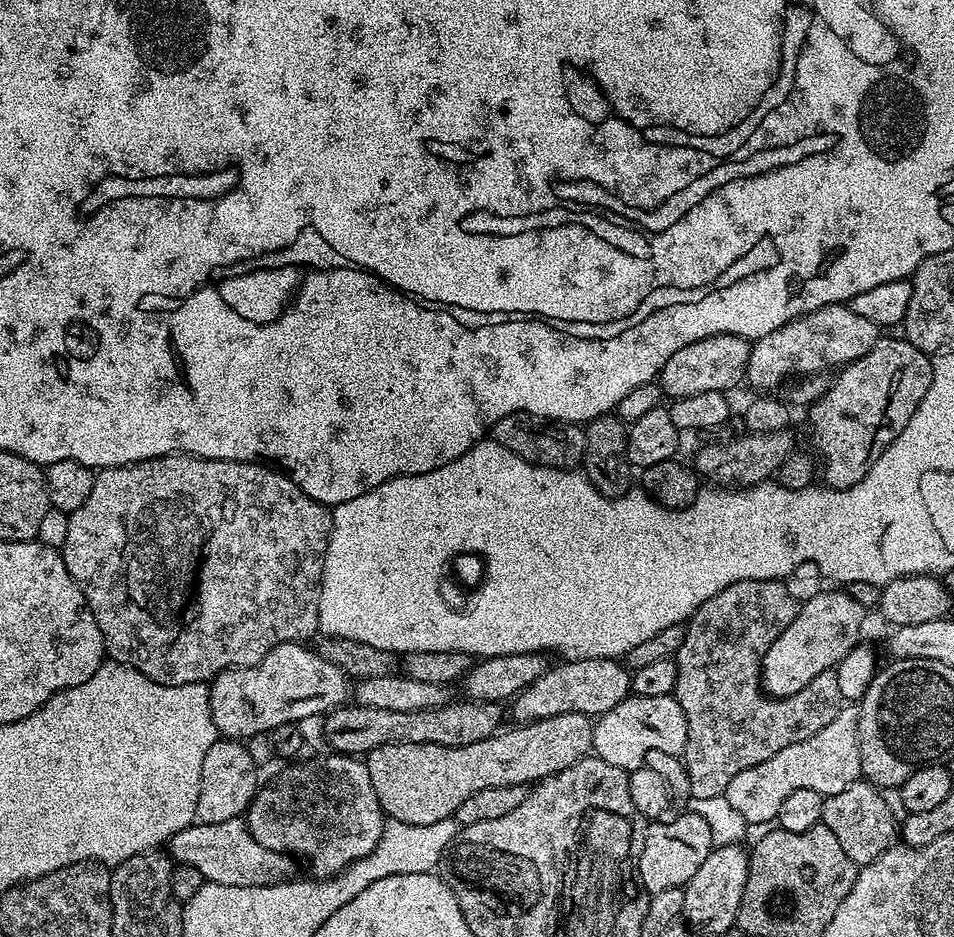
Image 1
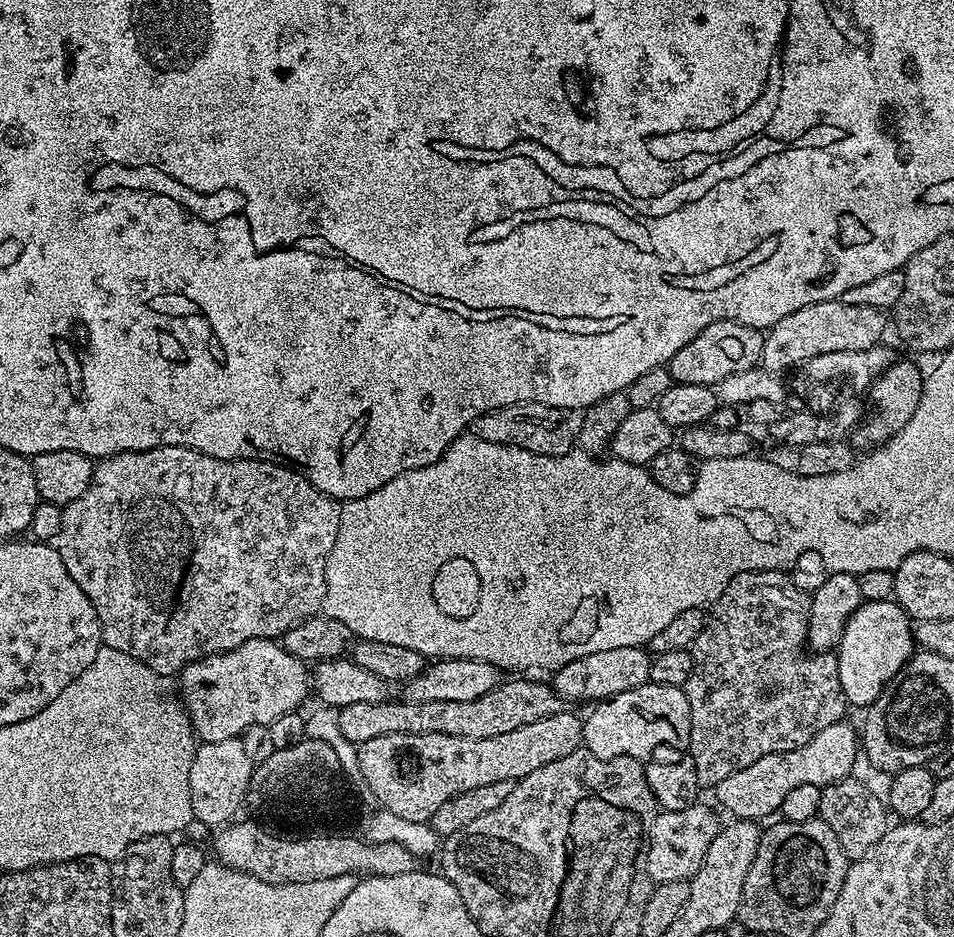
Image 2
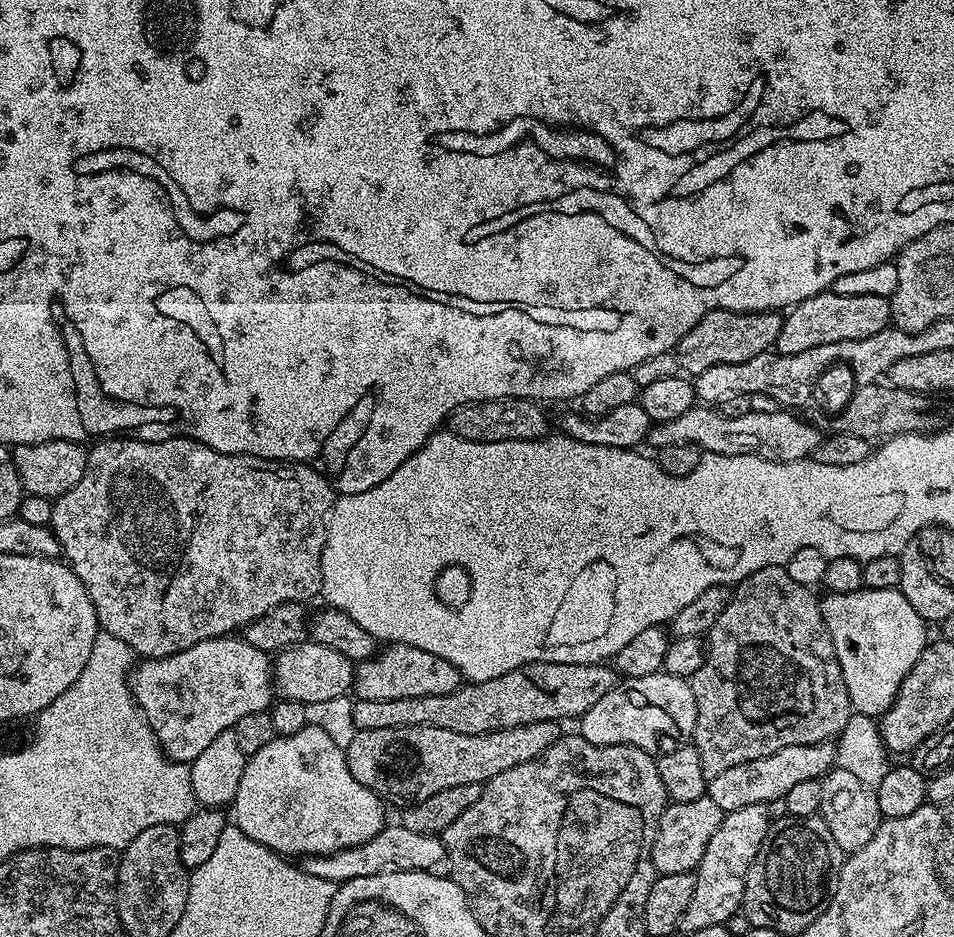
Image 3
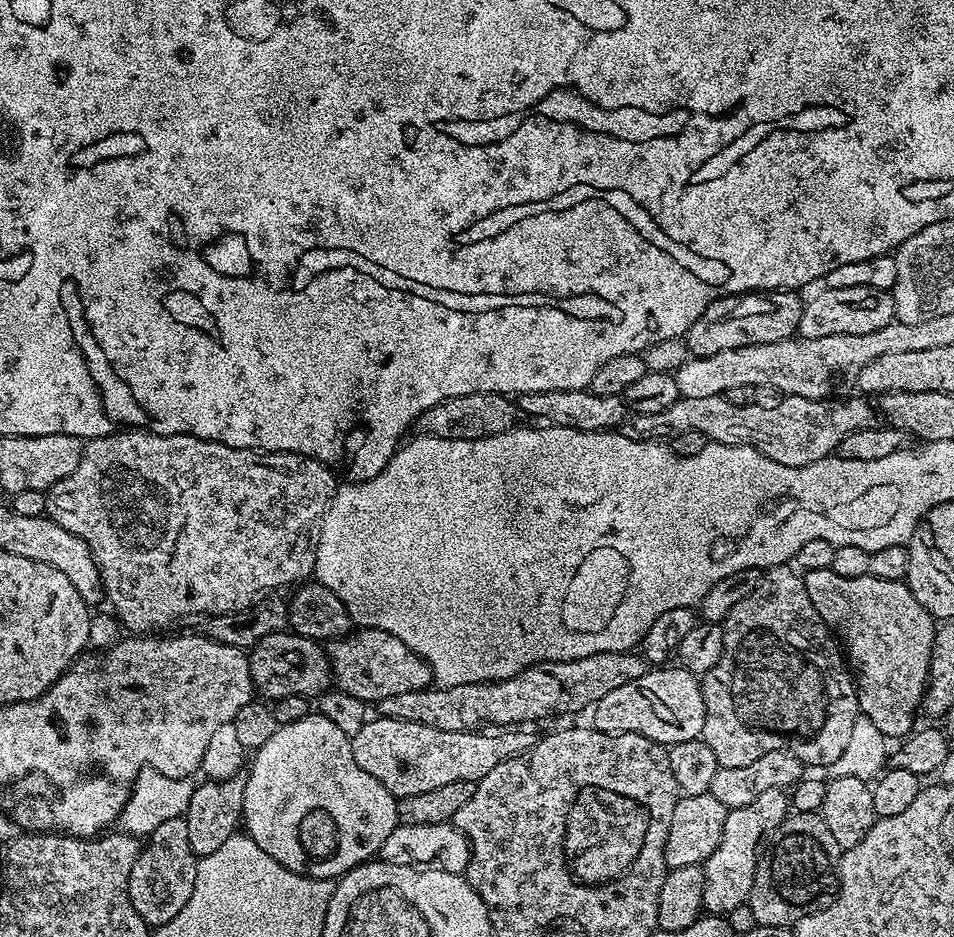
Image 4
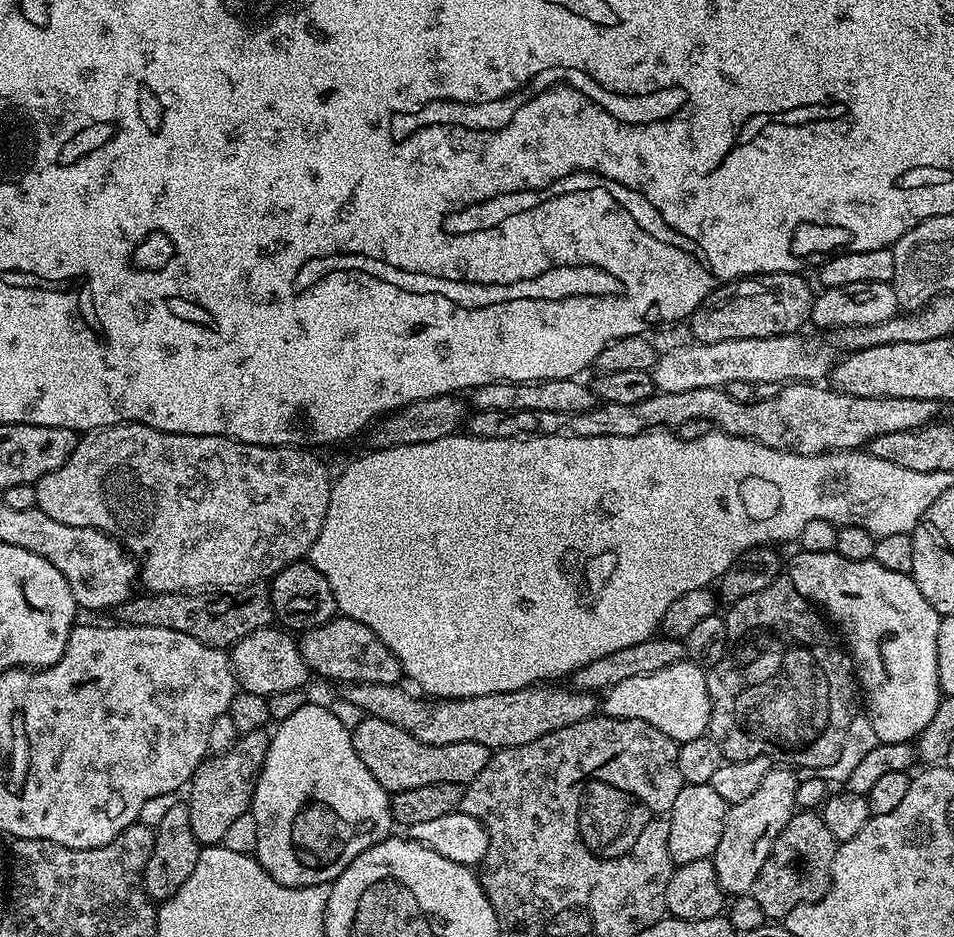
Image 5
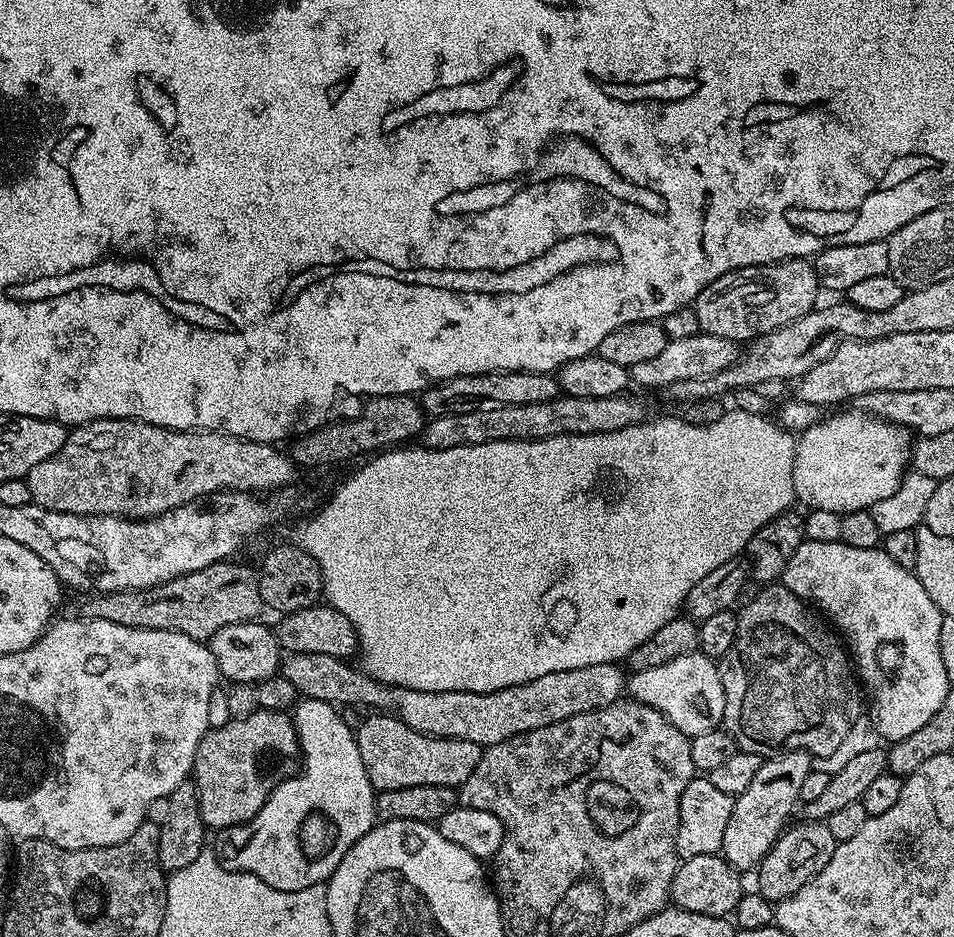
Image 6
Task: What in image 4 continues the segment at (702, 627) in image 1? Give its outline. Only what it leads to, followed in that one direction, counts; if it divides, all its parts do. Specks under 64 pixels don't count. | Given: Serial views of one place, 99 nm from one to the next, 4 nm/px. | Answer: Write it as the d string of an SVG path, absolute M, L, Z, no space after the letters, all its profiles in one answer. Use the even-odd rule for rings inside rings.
M779 564L773 568L767 569L761 575L758 586L726 614L722 625L724 633L722 634L722 658L718 658L718 666L710 670L700 680L700 689L702 690L702 702L704 703L704 725L700 731L700 739L710 746L714 753L714 758L719 762L722 768L730 766L750 766L754 758L762 758L762 754L774 754L775 752L789 752L798 758L801 764L811 766L811 764L821 764L827 766L840 757L842 750L846 750L850 733L854 727L854 718L861 715L860 703L856 697L856 682L846 663L846 657L836 639L832 634L832 629L822 622L818 610L810 602L810 594L806 594L806 586L801 573L788 564Z

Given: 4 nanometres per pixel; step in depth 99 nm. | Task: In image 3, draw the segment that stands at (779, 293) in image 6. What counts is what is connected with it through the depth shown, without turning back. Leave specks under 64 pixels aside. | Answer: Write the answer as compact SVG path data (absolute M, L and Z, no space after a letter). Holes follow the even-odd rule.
M714 310L707 312L676 344L674 349L681 373L695 378L702 370L710 370L710 366L722 366L734 362L746 362L749 358L758 358L758 354L769 351L778 338L778 330L782 330L784 316L774 312L731 312L730 310Z

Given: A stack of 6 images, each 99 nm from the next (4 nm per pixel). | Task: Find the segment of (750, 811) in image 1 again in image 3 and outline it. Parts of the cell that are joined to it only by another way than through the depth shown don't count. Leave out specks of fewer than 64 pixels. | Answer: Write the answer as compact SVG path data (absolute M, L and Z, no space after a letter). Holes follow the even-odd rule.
M832 742L822 744L803 744L802 746L786 746L766 758L758 758L754 762L742 762L742 766L730 766L730 770L722 770L722 774L711 777L708 781L707 796L718 806L722 806L725 814L734 810L742 810L742 806L755 804L775 805L783 801L790 789L801 782L820 780L832 771L836 763L836 745Z

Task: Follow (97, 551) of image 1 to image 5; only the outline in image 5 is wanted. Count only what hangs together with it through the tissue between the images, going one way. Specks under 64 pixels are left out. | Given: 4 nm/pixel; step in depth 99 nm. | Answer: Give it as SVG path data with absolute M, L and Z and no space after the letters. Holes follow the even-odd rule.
M125 422L83 433L76 441L74 454L70 454L70 458L66 458L66 462L62 462L58 470L50 470L41 480L36 481L36 507L42 510L42 514L50 514L54 522L66 522L66 526L97 528L99 532L115 536L129 553L138 557L138 580L141 585L144 583L148 587L145 589L149 593L199 593L201 590L208 590L204 588L244 588L247 584L258 583L259 580L271 581L286 566L303 561L311 553L326 518L333 481L333 477L328 476L327 466L312 452L315 451L305 450L300 446L270 448L266 444L242 444L229 436L174 434L145 424Z

